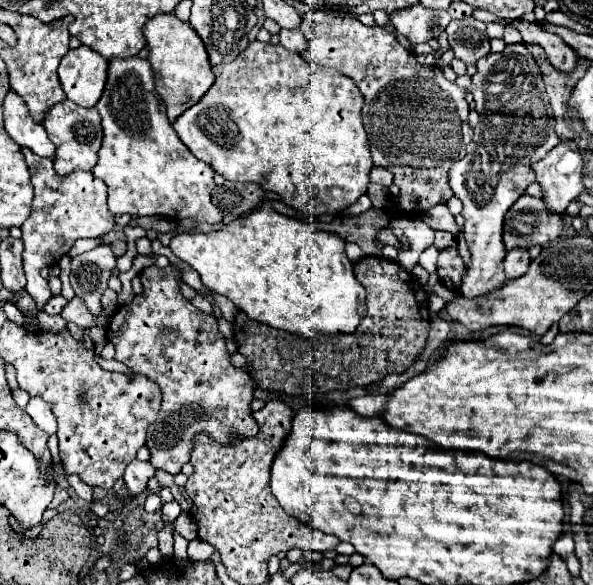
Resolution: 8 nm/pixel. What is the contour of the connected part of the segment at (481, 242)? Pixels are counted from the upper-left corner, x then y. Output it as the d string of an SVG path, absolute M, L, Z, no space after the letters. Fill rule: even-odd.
M510 44L500 54L488 54L478 60L478 72L472 76L472 96L474 96L474 110L480 116L480 124L474 130L474 138L468 144L468 154L460 162L456 162L448 170L450 188L456 198L464 204L464 238L470 250L470 264L466 266L466 272L462 276L460 292L466 298L478 298L486 296L488 292L494 292L496 288L502 288L506 282L504 274L504 256L506 248L502 244L502 220L508 208L526 192L526 188L534 182L532 164L542 160L560 140L554 132L554 114L550 110L548 94L544 90L544 82L540 76L540 68L532 54L526 50L524 44Z

